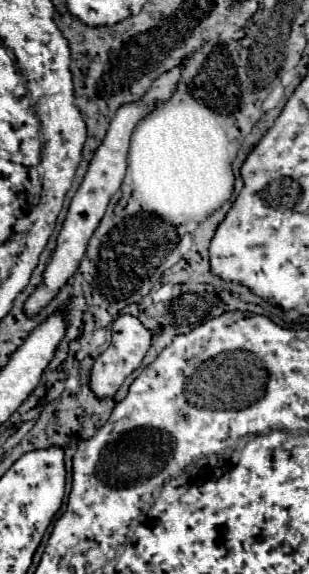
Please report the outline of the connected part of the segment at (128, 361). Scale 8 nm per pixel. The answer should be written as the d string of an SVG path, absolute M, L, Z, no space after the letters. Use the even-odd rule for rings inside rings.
M121 315L115 319L111 327L111 345L97 357L93 371L91 371L91 391L99 397L113 397L115 391L121 387L127 375L131 375L143 361L147 349L151 345L151 333L141 325L141 321L133 315Z

